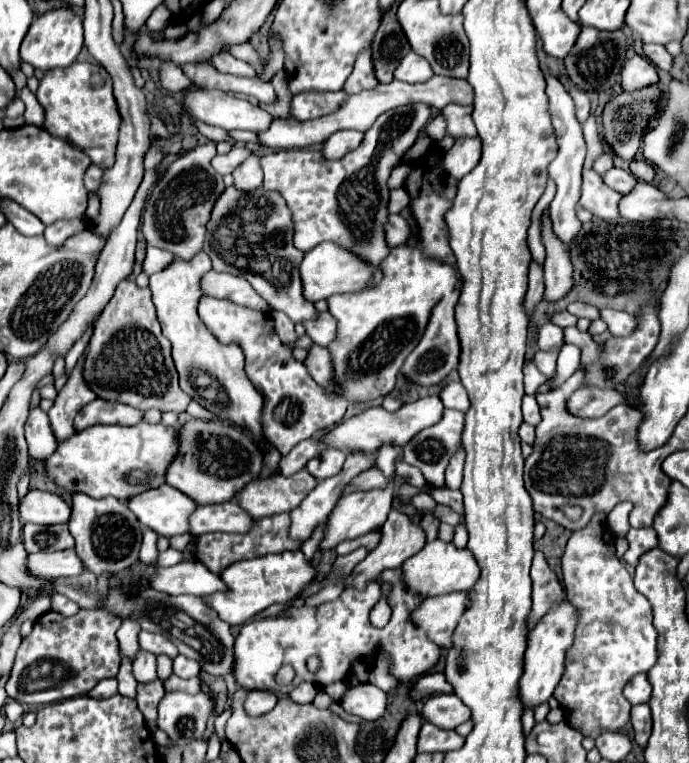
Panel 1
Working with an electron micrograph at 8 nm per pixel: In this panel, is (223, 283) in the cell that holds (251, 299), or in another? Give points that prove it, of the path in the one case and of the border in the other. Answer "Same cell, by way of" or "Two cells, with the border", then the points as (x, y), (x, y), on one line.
Same cell, by way of (239, 286)

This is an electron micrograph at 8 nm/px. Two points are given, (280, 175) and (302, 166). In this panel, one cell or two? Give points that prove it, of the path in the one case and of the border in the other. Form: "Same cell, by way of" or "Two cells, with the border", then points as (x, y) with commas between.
Same cell, by way of (291, 169)

